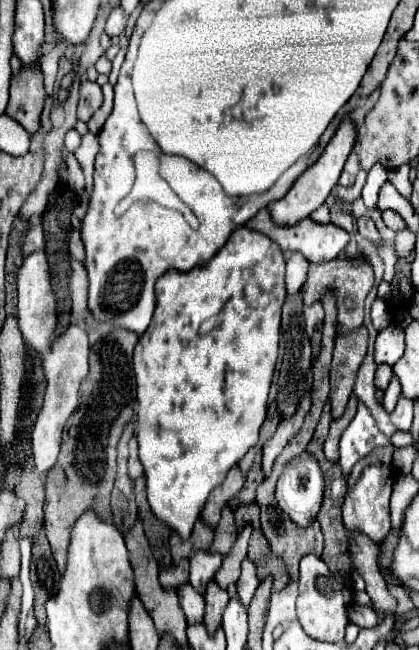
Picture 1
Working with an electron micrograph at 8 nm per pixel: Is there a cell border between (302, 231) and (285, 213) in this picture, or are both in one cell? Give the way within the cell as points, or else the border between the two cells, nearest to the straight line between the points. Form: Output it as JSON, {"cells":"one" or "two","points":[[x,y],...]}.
{"cells":"two","points":[[267,208],[270,212],[272,221],[276,225],[279,225],[280,227],[296,225],[298,222],[309,218]]}

